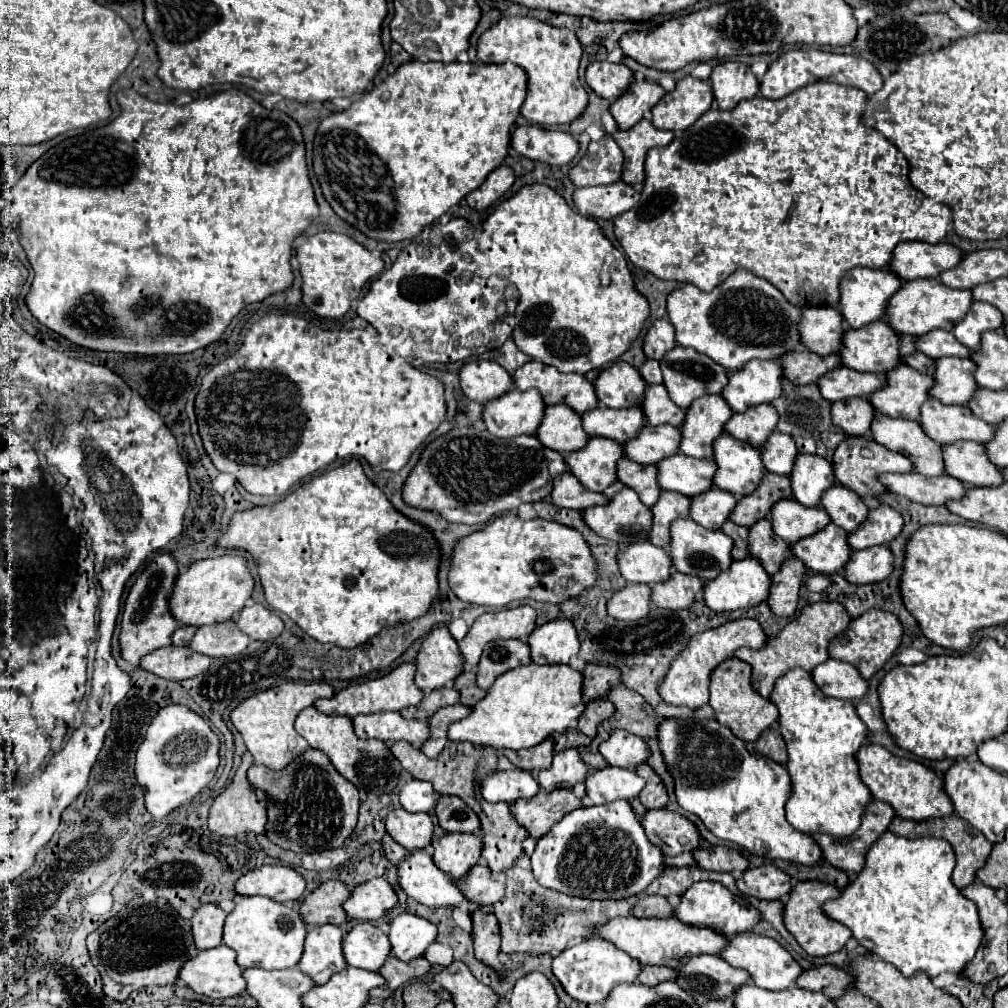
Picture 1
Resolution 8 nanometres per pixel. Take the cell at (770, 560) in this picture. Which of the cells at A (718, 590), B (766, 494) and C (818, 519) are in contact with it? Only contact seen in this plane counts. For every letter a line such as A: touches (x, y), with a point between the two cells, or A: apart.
A: touches (762, 565)
B: touches (758, 521)
C: touches (776, 533)

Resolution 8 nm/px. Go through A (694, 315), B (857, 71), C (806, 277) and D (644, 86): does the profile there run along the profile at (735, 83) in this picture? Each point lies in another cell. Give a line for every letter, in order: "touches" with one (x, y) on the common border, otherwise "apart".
A: apart
B: touches (759, 88)
C: touches (738, 103)
D: apart

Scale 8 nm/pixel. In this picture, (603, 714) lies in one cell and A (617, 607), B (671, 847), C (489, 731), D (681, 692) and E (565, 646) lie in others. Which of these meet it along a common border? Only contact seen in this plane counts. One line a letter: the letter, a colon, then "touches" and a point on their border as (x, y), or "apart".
A: apart
B: apart
C: touches (581, 714)
D: apart
E: apart

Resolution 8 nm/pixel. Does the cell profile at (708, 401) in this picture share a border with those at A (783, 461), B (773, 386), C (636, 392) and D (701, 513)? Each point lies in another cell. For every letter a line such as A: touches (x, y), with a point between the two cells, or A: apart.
A: apart
B: touches (728, 403)
C: apart
D: apart

